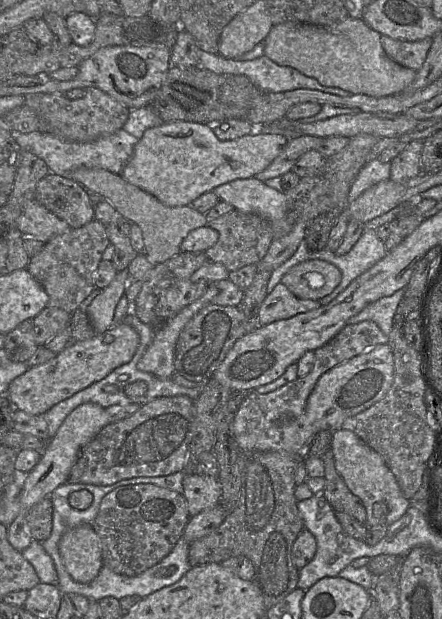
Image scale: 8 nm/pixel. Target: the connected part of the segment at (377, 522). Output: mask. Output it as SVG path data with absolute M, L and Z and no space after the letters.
M345 429L332 432L330 449L334 455L337 472L366 508L365 525L370 530L390 527L405 514L410 507L410 501L404 496L396 477L380 454L365 444L354 432Z

